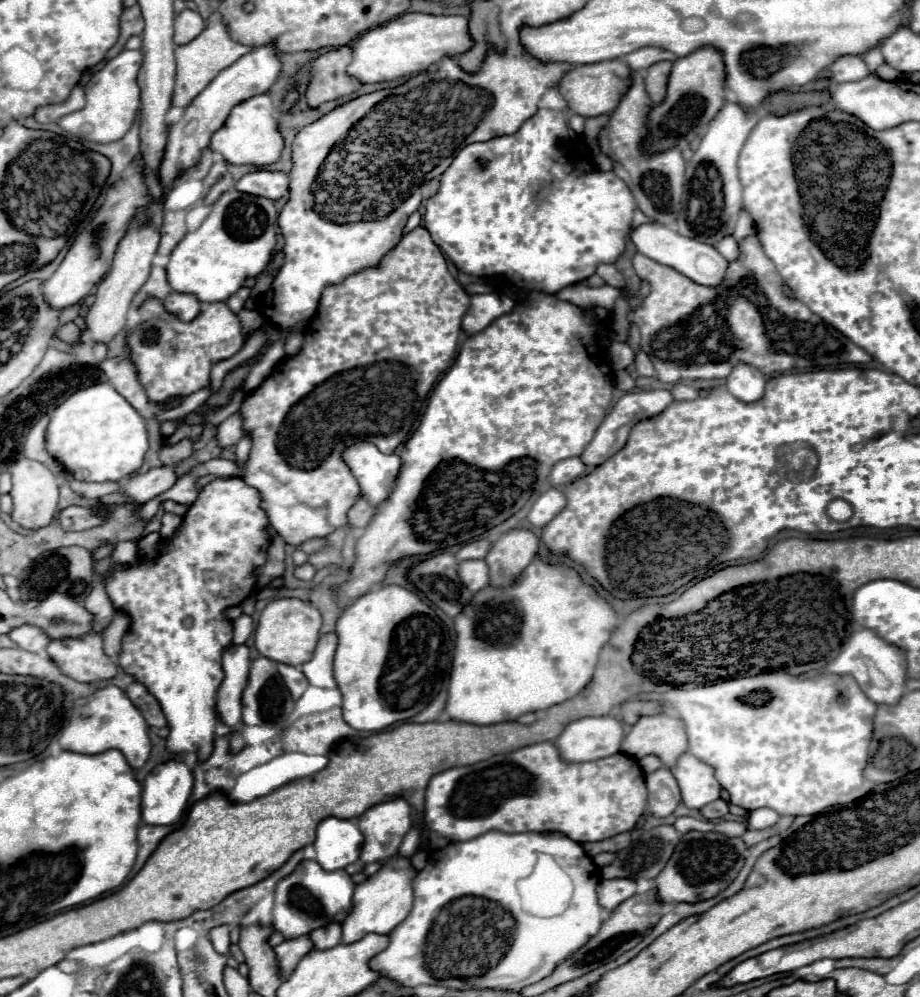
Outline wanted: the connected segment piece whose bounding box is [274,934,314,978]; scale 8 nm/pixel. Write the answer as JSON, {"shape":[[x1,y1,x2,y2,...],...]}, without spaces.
{"shape":[[304,934,304,936,298,936,298,938,284,940,282,944,278,944,278,946,274,948,276,958,278,958,278,964,280,964,280,972,282,972,284,978,288,978,288,976,294,972,296,964,300,962,300,958,302,958,306,952,310,952,312,946,314,946,314,944,312,944,310,936]]}

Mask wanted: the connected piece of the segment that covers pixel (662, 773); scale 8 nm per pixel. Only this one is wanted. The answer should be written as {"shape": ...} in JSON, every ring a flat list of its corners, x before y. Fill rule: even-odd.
{"shape":[[660,768,656,772,646,774,646,782,650,796,650,812,654,816,670,816,682,802,678,782,670,768]]}

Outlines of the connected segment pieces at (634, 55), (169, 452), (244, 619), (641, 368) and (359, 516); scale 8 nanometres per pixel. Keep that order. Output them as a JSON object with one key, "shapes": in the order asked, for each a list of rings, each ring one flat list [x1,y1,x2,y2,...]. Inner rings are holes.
{"shapes":[[[640,48,640,50,630,52,630,54,626,56,626,62,628,62,628,66,630,66,632,70,646,70,646,68,650,68,652,64,662,62,662,60,674,62,676,56,674,56,672,52,662,50,662,48]],[[184,438,172,446,162,446,158,456,160,460,164,462,164,466,174,466,176,462,188,458,192,454,192,440,190,438]],[[240,616,234,620,234,644,244,644,254,630,254,622,250,616]],[[638,352,634,364,636,364,636,370,640,376,654,376,654,366,652,366,650,358,646,356,646,352]],[[360,498,356,502,356,506,350,508,350,512,348,512,348,524,350,526,358,526,358,528,364,528,372,520,372,516,376,512,378,512,376,506,372,506,372,504,368,504,368,500]]]}

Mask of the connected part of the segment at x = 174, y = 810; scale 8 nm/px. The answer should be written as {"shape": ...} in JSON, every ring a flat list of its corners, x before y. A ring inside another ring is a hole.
{"shape":[[172,758,168,762,158,764,144,780,142,786,142,818,146,824,176,824,186,808,188,796,194,786,192,770,180,758]]}

